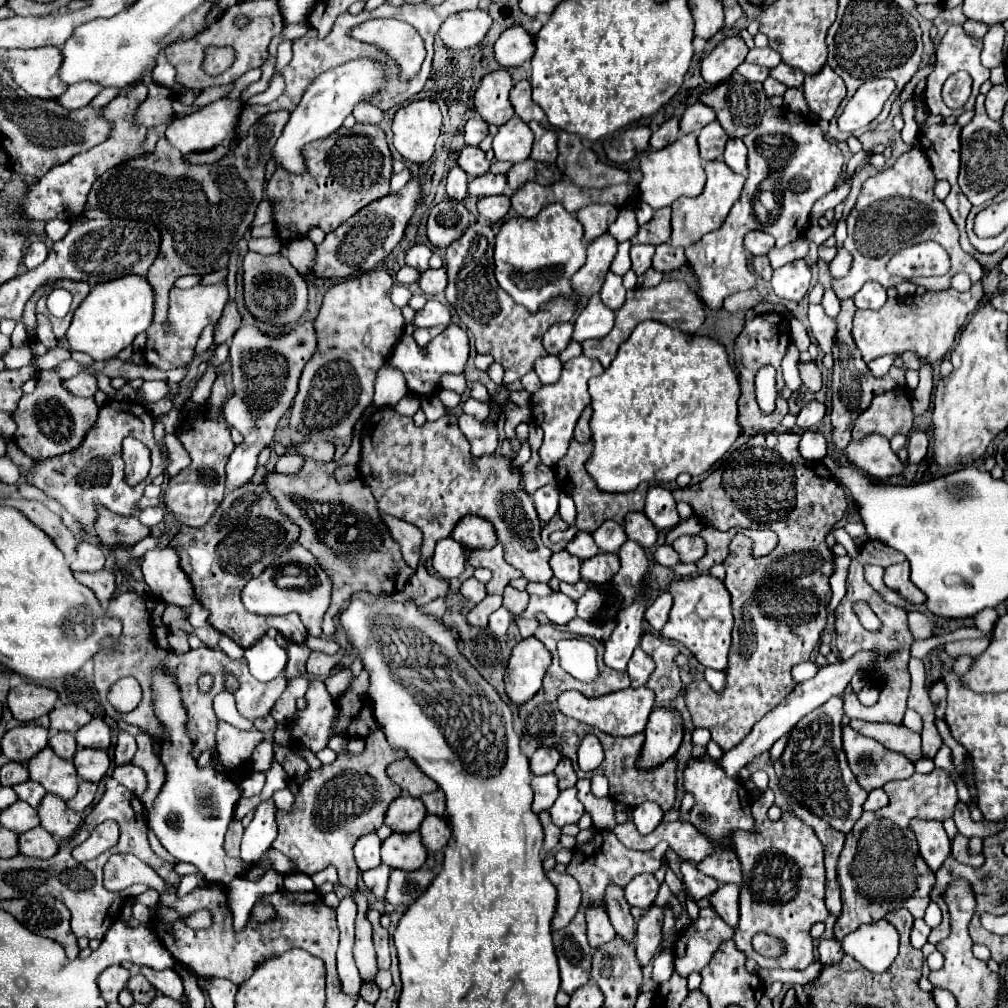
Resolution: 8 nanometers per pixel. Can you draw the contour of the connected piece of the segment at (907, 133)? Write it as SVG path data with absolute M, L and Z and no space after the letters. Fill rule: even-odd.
M909 100L909 102L905 102L903 104L903 110L905 110L905 126L903 126L903 130L901 130L901 138L903 138L903 142L907 144L907 146L917 146L917 124L915 124L915 120L913 120L913 100Z

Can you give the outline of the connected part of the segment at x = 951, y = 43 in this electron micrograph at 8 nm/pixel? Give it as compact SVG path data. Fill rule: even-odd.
M951 26L951 28L945 32L943 40L941 40L939 46L937 46L937 66L935 66L935 70L927 76L927 86L925 86L925 102L927 102L927 108L929 108L931 114L941 114L941 116L947 118L947 116L953 116L953 114L957 116L957 114L961 114L963 110L971 110L971 108L973 108L975 96L979 94L981 84L989 78L989 70L981 64L981 58L979 58L979 56L981 56L981 48L983 48L983 42L977 40L977 38L973 38L973 36L967 36L961 26ZM957 70L965 70L965 72L971 74L971 78L973 78L972 93L969 102L967 102L963 108L951 110L951 108L947 108L945 102L941 100L941 86L943 86L943 82L945 82L953 72L957 72Z

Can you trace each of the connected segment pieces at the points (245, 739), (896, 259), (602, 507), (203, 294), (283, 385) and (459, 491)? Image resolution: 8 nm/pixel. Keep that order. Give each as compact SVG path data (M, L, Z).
M219 720L215 738L217 738L217 758L219 758L217 768L221 772L227 772L233 766L239 766L251 758L253 748L261 742L261 732L255 728L249 732L243 732Z
M921 242L897 252L889 262L893 276L911 280L917 276L943 276L947 272L947 254L935 242Z
M573 440L567 454L555 464L555 476L557 476L559 488L575 500L577 528L587 530L587 532L595 532L603 524L603 520L615 520L623 524L623 518L627 512L643 510L647 488L649 488L649 484L639 484L639 488L635 488L635 492L627 492L627 496L607 496L607 492L599 492L595 488L595 482L585 470L585 464L591 458L591 452L593 452L593 444L579 444L577 440Z
M211 284L211 286L195 286L189 290L173 288L169 294L169 322L171 322L171 334L163 332L161 324L153 324L147 330L147 344L143 350L145 362L159 368L159 370L171 370L179 366L187 366L193 362L195 356L195 344L203 332L203 328L211 322L221 318L223 308L227 304L227 284Z
M305 320L293 326L281 336L269 336L255 326L241 326L231 342L231 384L233 394L225 402L223 414L231 428L243 434L243 442L233 450L227 462L227 490L235 490L247 484L257 468L257 456L267 448L275 436L275 428L281 416L289 410L295 394L299 376L315 354L317 332L315 320Z
M379 408L371 416L369 432L363 434L361 440L361 462L357 466L359 478L371 488L379 510L391 516L397 516L405 522L415 524L423 532L423 544L421 544L421 556L423 560L419 562L419 570L405 586L403 591L396 592L390 596L392 601L413 600L415 604L427 604L437 596L445 596L449 592L449 582L431 578L427 574L427 560L431 558L431 550L435 548L435 542L439 538L447 538L459 518L467 514L477 514L485 520L489 520L495 526L497 540L505 548L505 558L511 566L519 568L527 580L533 582L549 582L553 572L549 566L549 556L553 554L547 546L541 542L541 522L535 512L535 504L531 496L527 494L521 478L521 470L513 466L513 458L505 456L481 456L473 458L469 452L469 442L463 436L463 432L457 426L457 416L447 412L447 416L435 420L435 422L425 422L421 428L413 424L411 418L397 414L393 408Z

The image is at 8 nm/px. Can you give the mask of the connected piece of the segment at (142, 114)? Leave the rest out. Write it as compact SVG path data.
M151 82L145 104L141 104L139 112L135 112L135 124L143 124L145 128L169 124L175 118L175 110L173 110L175 100L177 98L171 88Z

